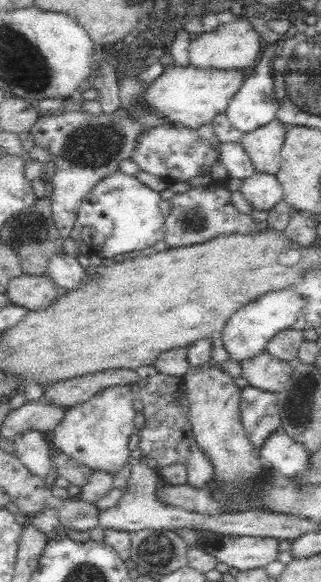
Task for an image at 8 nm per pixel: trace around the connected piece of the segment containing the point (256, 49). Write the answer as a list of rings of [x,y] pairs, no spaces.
[[[235,16],[230,23],[222,23],[210,32],[202,32],[197,39],[190,42],[189,62],[194,67],[214,67],[230,69],[248,69],[256,63],[261,55],[263,42],[260,34],[248,20]]]

